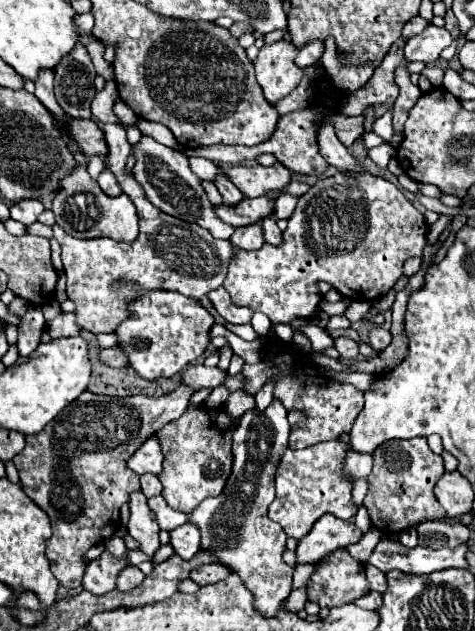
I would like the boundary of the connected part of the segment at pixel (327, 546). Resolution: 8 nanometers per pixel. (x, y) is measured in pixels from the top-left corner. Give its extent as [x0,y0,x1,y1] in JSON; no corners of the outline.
[296,513,362,563]

